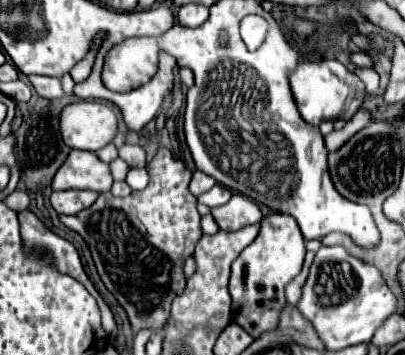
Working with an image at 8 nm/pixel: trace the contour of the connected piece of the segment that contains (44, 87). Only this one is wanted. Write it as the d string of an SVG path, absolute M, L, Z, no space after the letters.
M30 76L30 82L34 86L34 90L42 96L42 98L62 98L62 84L60 78L50 78L50 76Z

